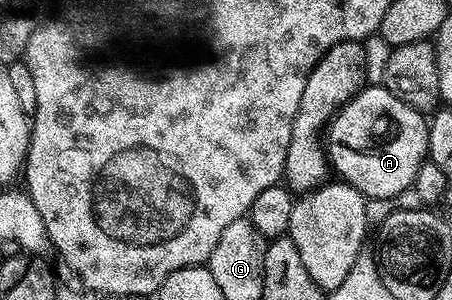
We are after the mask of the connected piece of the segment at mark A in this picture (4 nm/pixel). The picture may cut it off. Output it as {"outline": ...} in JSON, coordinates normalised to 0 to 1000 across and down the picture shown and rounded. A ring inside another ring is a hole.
{"outline":[[[810,287],[754,357],[723,417],[723,517],[739,577],[801,653],[874,660],[914,623],[918,580],[949,517],[942,390],[850,287]]]}

